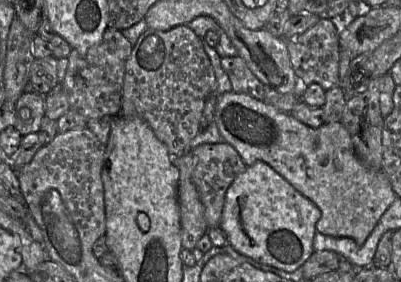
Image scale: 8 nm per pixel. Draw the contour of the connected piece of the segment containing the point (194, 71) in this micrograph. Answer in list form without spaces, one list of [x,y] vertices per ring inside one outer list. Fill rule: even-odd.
[[[188,26],[168,31],[146,29],[132,47],[125,65],[121,114],[144,120],[166,146],[170,156],[191,150],[190,141],[201,131],[206,99],[216,94],[216,77],[203,48],[203,39]]]

